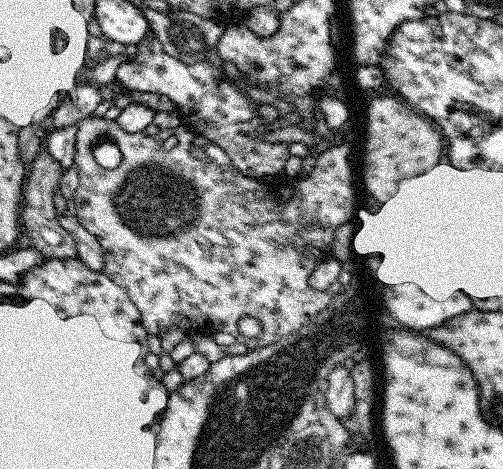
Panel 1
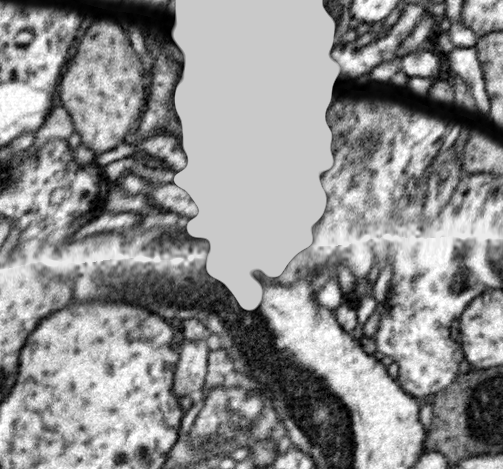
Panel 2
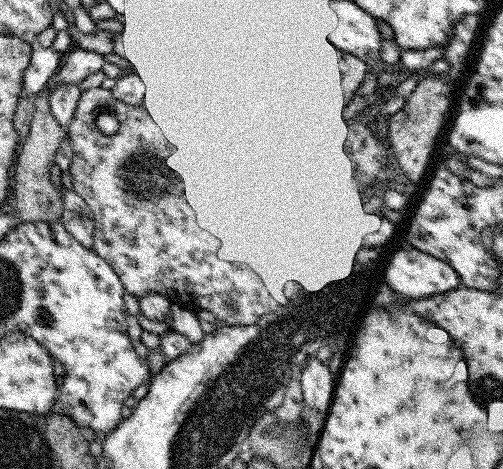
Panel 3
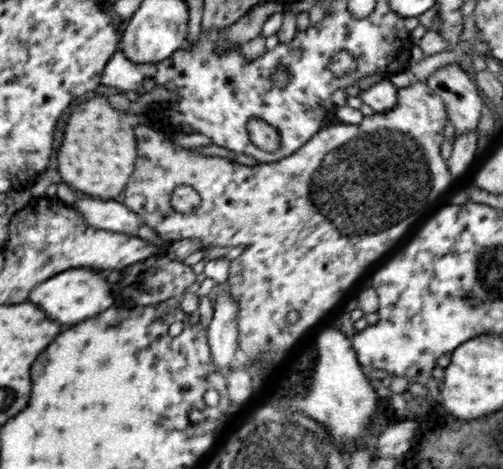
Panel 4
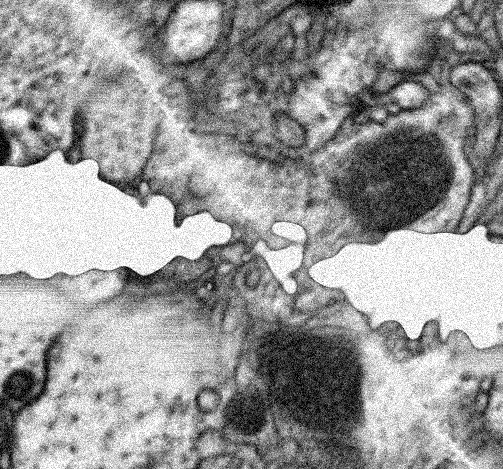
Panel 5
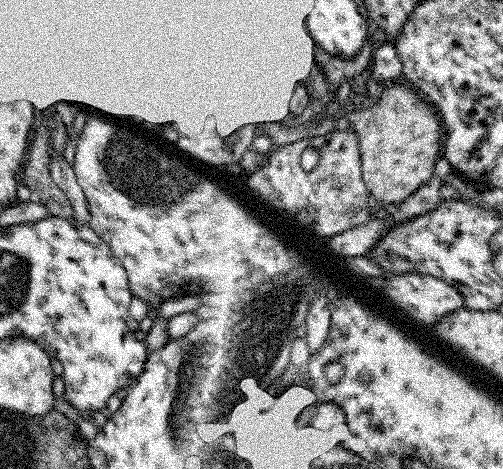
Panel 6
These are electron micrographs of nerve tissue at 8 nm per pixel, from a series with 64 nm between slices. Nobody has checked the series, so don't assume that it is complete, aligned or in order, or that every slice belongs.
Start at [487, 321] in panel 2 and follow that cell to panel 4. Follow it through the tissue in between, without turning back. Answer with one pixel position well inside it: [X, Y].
[484, 373]

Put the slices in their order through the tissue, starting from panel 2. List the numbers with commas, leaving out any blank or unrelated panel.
2, 3, 1, 6, 5, 4

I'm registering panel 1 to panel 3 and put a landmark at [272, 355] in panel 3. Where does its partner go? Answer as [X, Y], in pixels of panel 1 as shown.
[293, 373]

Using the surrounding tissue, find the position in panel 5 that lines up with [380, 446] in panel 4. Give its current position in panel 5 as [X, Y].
[416, 460]

